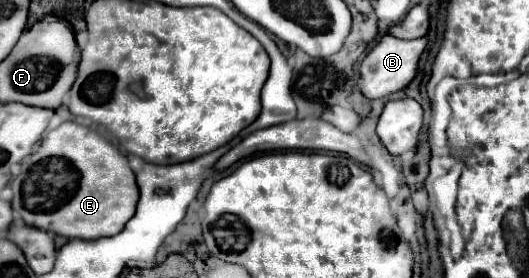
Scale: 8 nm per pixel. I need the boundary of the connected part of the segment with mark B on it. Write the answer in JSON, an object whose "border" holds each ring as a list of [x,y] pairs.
{"border":[[[384,35],[380,43],[374,45],[374,49],[362,59],[360,63],[360,89],[366,97],[378,99],[378,97],[390,97],[396,91],[406,89],[414,75],[418,73],[418,63],[428,45],[428,37],[420,39],[398,39],[392,35]]]}

